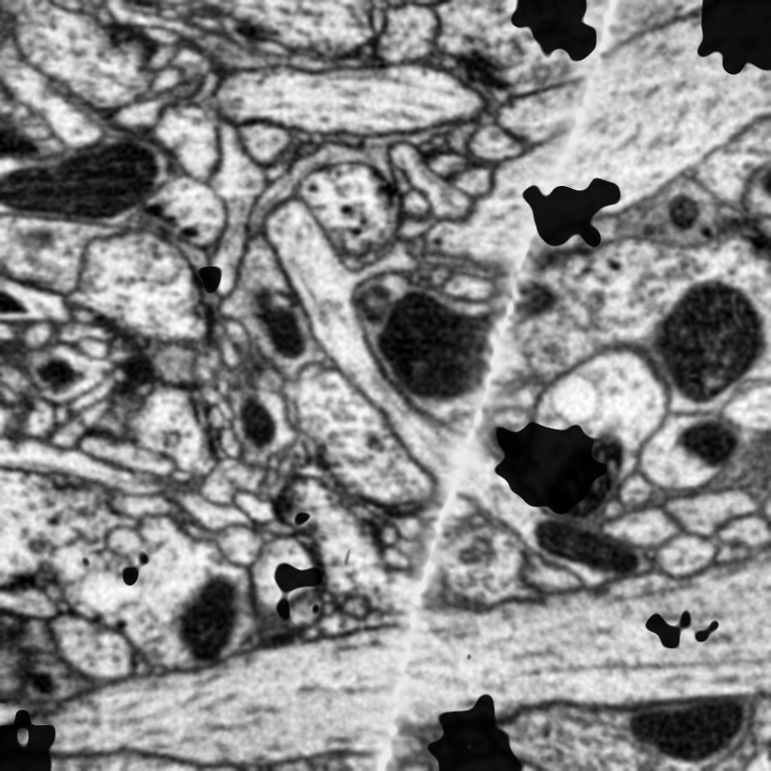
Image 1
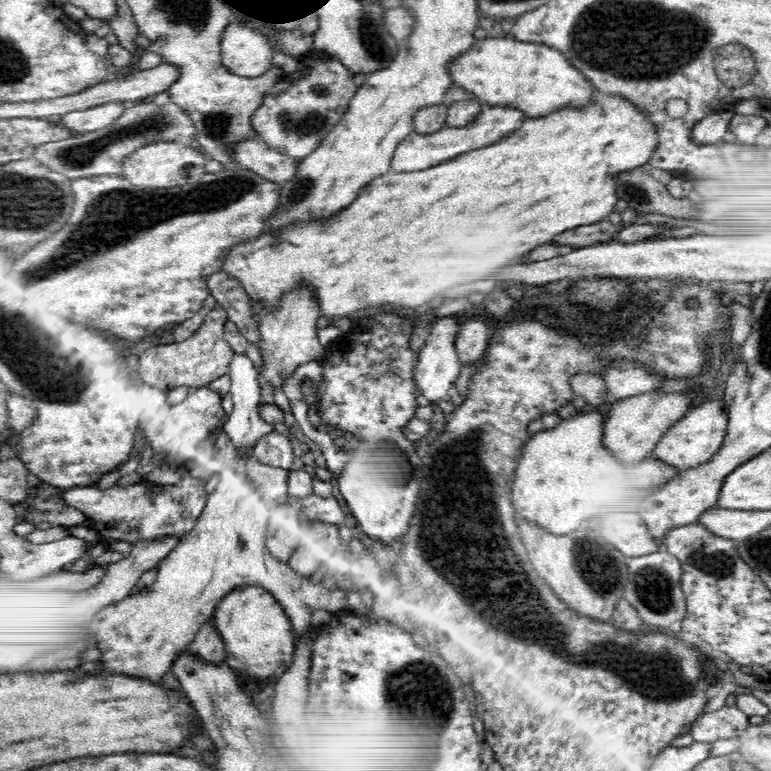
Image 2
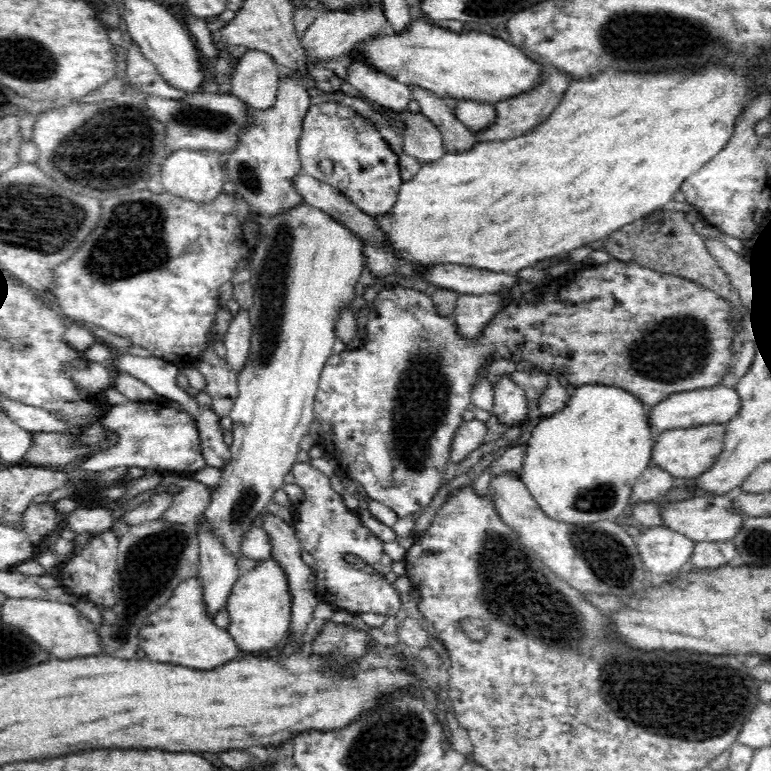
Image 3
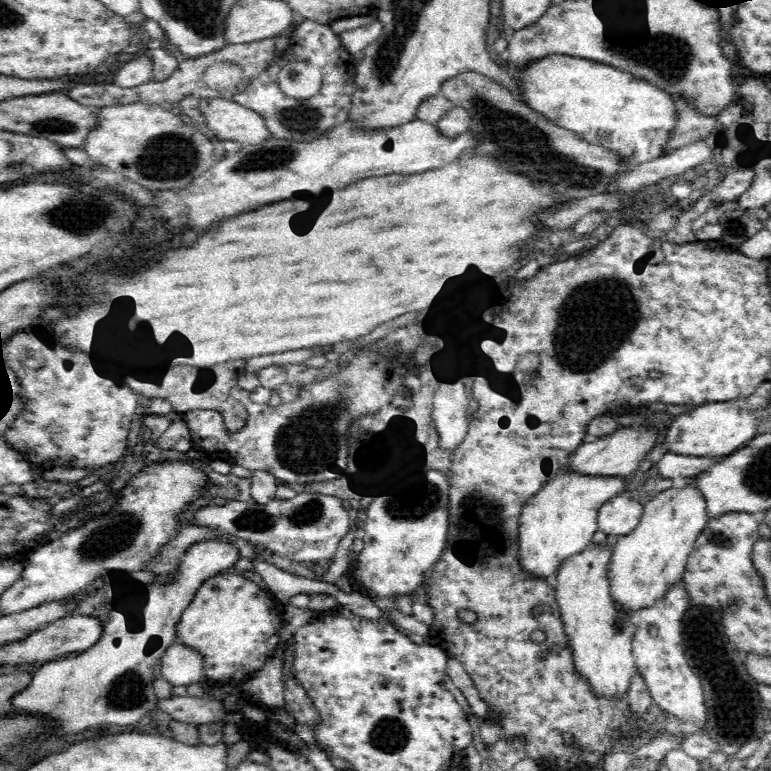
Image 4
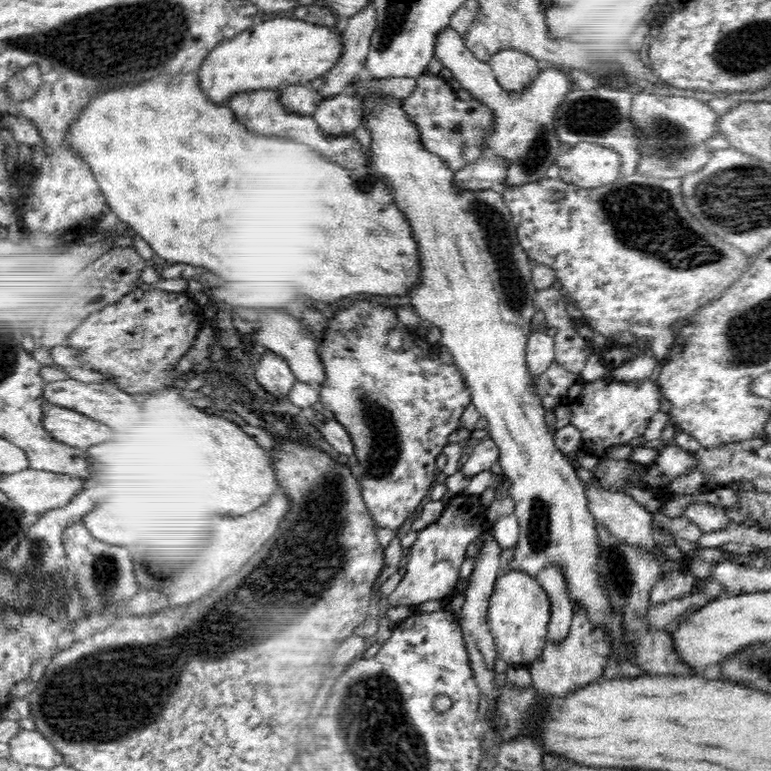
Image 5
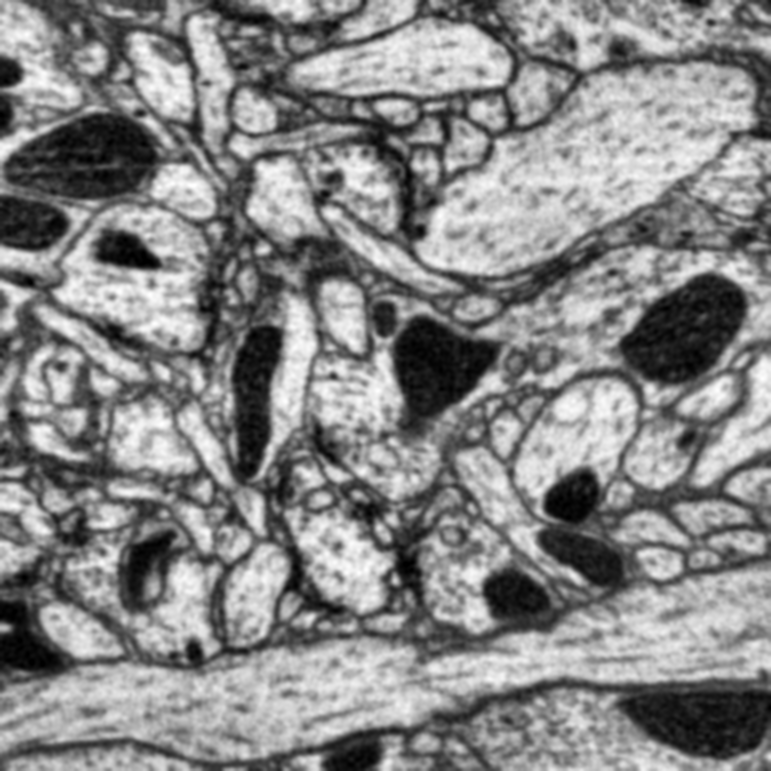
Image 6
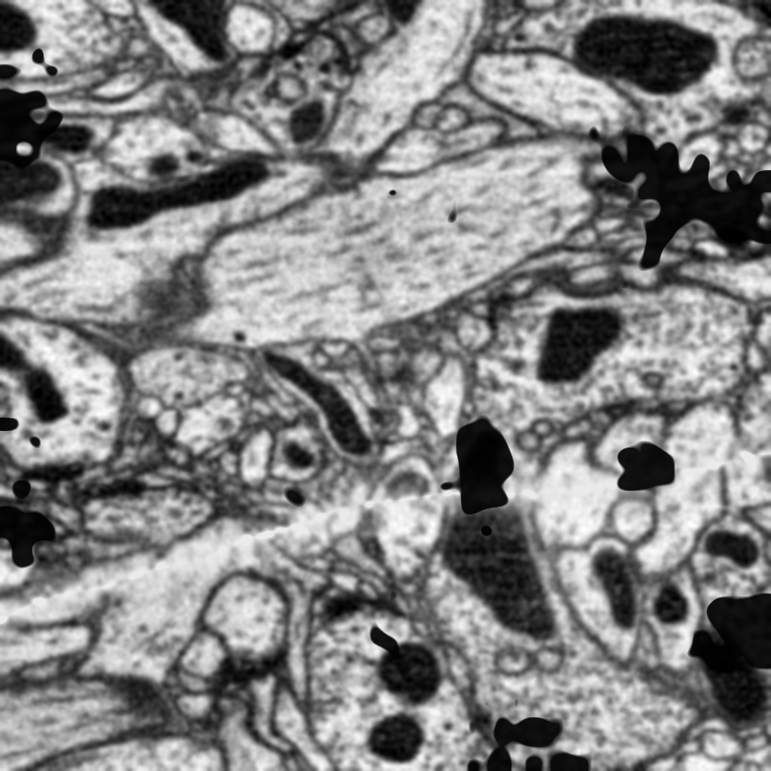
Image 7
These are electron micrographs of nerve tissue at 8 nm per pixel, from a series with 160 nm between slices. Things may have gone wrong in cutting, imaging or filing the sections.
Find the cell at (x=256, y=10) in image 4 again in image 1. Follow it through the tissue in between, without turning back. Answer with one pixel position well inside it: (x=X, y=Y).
(x=266, y=141)

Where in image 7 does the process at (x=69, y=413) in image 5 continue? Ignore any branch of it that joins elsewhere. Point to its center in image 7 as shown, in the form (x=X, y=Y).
(x=708, y=430)

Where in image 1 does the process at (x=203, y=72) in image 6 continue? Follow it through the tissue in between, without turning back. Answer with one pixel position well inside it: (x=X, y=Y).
(x=240, y=180)

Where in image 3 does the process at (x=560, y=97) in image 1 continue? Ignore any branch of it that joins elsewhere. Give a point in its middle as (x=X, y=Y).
(x=516, y=117)

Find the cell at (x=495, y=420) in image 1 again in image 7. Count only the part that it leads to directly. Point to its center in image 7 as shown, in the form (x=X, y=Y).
(x=474, y=333)

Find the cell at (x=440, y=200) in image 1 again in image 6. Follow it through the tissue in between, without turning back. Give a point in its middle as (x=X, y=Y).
(x=397, y=111)

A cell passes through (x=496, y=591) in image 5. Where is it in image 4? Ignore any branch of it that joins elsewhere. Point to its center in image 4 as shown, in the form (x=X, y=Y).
(x=235, y=625)

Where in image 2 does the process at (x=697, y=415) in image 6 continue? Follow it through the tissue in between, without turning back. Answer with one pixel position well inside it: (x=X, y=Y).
(x=632, y=427)

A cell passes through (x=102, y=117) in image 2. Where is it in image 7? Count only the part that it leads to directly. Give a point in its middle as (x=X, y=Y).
(x=123, y=85)

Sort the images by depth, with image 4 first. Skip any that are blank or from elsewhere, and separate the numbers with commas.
4, 7, 2, 5, 3, 6, 1

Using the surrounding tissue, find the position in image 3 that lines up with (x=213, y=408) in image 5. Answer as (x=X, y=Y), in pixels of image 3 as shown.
(x=567, y=411)

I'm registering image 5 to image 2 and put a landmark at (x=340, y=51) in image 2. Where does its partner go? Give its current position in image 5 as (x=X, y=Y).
(x=425, y=45)

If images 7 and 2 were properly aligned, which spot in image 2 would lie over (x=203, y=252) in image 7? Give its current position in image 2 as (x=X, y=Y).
(x=202, y=251)

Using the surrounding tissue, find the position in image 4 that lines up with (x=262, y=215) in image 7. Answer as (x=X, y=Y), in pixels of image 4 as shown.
(x=270, y=213)

